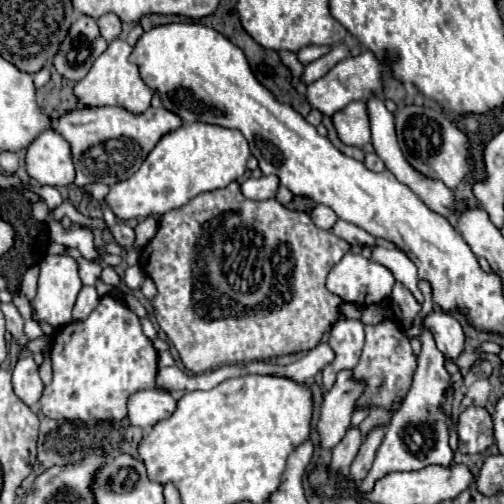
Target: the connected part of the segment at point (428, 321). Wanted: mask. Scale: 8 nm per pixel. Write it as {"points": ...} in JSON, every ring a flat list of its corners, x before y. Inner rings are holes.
{"points":[[434,312,424,318,426,328,432,332,438,350,446,360,456,360,464,350,464,332,460,322,448,312]]}

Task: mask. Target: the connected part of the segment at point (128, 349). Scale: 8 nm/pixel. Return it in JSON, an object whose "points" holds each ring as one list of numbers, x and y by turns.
{"points":[[102,296,86,320,56,330,52,344,52,382,42,392,40,410,48,418,72,420,72,410,86,410,86,404,100,404,100,398,128,398,138,390,154,388,156,370,158,354,142,334,138,316,124,302]]}

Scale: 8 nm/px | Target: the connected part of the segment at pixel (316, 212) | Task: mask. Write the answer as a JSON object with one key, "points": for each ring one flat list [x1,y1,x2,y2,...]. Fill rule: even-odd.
{"points":[[324,204,314,206,314,210,310,212,310,218,312,218,312,222,314,222,318,228,322,228,322,230,330,230,330,228,334,226,334,222,338,220,336,214,334,214,334,210,328,208,328,206,324,206]]}

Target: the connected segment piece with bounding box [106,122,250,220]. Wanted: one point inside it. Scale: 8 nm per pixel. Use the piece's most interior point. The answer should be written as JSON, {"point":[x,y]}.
{"point":[196,158]}

